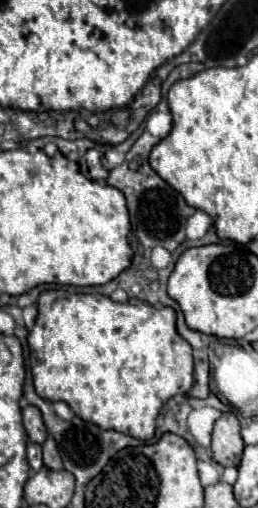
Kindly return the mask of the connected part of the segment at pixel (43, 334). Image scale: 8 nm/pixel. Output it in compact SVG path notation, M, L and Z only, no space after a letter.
M49 289L45 292L41 292L39 296L39 302L37 302L37 308L39 308L39 316L37 316L37 322L33 326L33 330L29 332L29 348L33 350L35 354L35 360L33 362L33 382L35 382L35 390L41 398L45 400L51 400L51 402L67 402L71 406L71 410L85 422L93 422L97 424L101 430L117 430L117 432L123 432L123 434L129 434L133 438L141 438L141 440L149 440L153 438L155 434L155 420L163 408L163 404L177 396L177 394L187 394L193 386L193 354L191 354L191 346L187 340L183 340L175 328L175 310L173 308L155 308L151 304L119 304L119 302L113 302L109 296L101 296L101 294L71 294L71 292L65 292L65 290Z

